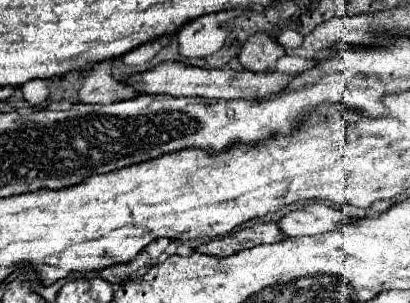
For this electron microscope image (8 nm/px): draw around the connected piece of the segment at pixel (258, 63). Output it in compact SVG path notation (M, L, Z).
M267 33L251 35L239 53L239 63L249 71L273 71L279 57L285 55L285 49Z

